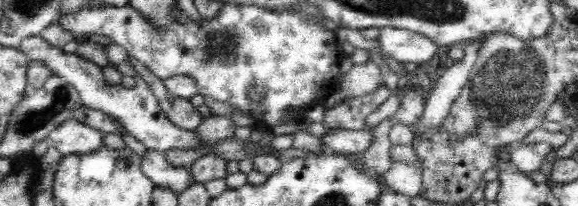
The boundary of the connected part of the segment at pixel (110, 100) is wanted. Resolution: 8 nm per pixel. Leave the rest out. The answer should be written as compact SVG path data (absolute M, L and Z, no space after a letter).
M39 35L22 39L18 50L28 57L29 61L43 61L55 75L63 77L65 81L74 85L82 100L83 108L99 110L119 120L121 125L137 141L143 143L147 150L160 152L172 149L195 150L197 155L211 154L211 156L223 158L225 163L243 161L243 159L250 158L253 155L269 154L275 158L279 157L279 149L273 148L268 142L255 143L236 136L204 143L204 139L200 139L200 133L197 135L196 131L177 127L172 121L169 121L166 113L160 108L158 99L141 78L136 79L137 83L132 88L127 88L122 84L108 84L103 78L102 68L78 57L76 54L65 54L63 50L51 47Z

